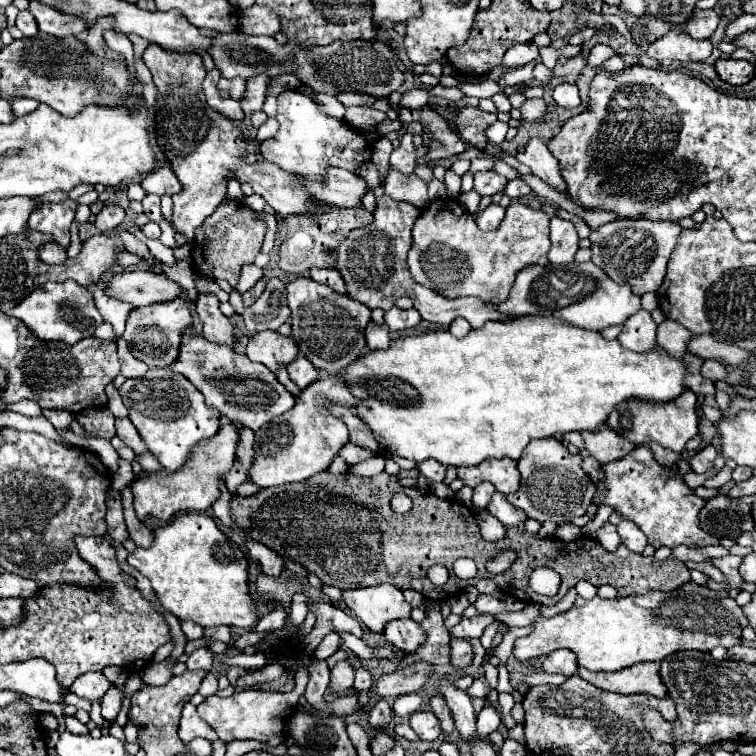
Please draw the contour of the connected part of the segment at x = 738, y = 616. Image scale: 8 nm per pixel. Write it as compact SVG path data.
M685 583L669 593L649 591L645 595L627 595L615 599L583 599L577 597L575 605L553 617L537 617L529 637L515 641L513 657L531 661L555 649L569 649L577 655L577 663L589 671L619 671L641 661L661 661L665 655L685 649L711 651L717 645L733 647L741 643L741 629L747 625L743 609L735 599L721 599L715 591Z

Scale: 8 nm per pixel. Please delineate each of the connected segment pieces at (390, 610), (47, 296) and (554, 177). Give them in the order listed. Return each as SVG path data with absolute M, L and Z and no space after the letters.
M389 583L345 589L343 601L351 613L375 633L383 633L387 621L409 617L411 611L411 605L405 603L403 593Z
M49 281L37 287L29 297L25 297L17 307L13 307L9 315L21 319L37 339L63 341L67 345L73 345L79 339L91 337L93 331L101 325L101 315L93 303L91 291L73 281L65 281L65 283Z
M533 137L529 139L525 151L521 155L517 155L517 159L521 163L525 163L527 167L531 167L531 173L535 173L537 177L541 177L543 181L547 181L549 185L557 187L559 191L565 191L567 185L559 173L559 161L553 157L553 153L547 149L545 141L541 137Z

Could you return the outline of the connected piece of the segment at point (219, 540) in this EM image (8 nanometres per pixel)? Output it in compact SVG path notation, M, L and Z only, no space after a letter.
M183 513L153 529L151 547L135 547L127 563L145 575L159 603L177 619L195 621L201 627L253 627L257 611L247 589L247 559L231 539L219 531L215 521L203 513Z

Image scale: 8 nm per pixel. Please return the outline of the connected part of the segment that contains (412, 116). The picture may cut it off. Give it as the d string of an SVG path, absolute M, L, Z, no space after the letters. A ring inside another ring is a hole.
M401 107L397 113L403 123L419 121L423 125L423 129L429 137L429 147L431 147L431 151L427 153L429 159L453 157L453 155L459 155L465 151L465 143L453 129L453 125L443 115L439 115L435 109L431 109L431 107L423 107L423 109Z

